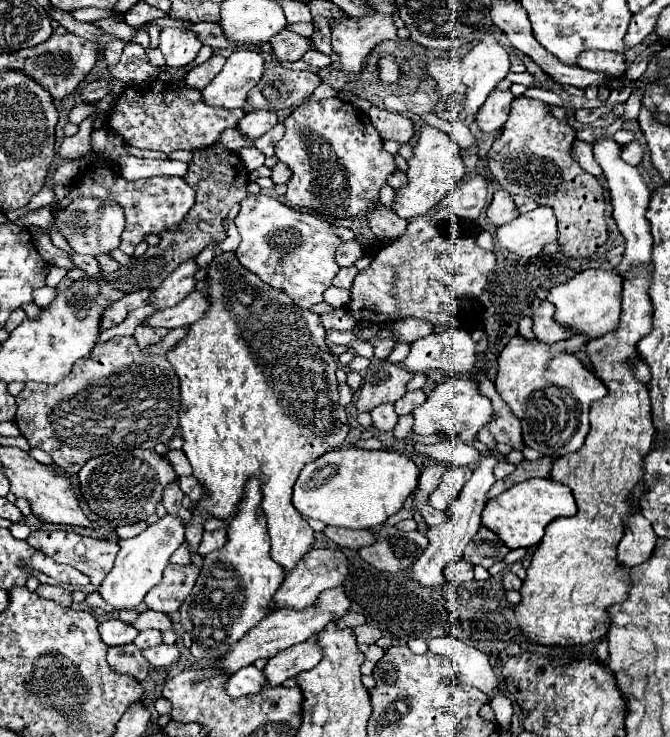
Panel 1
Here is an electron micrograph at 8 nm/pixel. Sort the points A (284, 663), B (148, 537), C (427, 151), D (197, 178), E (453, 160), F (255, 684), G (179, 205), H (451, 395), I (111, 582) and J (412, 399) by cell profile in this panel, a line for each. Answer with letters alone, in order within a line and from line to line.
A
B I
C E
D
F
G
H
J

